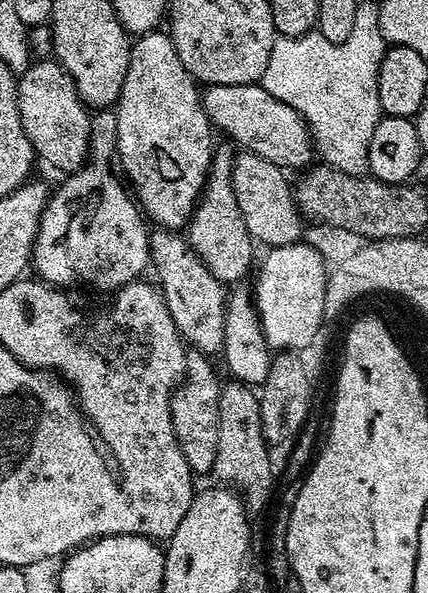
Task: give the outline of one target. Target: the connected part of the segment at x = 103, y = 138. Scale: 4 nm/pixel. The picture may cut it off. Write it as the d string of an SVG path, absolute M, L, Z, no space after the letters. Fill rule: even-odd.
M103 110L98 114L91 116L91 133L89 134L89 159L84 163L83 167L78 168L76 172L70 173L66 177L67 180L59 189L52 191L47 197L47 205L39 219L39 229L37 230L37 238L35 245L31 251L31 261L33 265L34 275L43 283L51 285L52 288L60 290L71 290L74 284L88 284L91 288L100 288L106 294L114 293L117 288L124 288L127 284L132 284L134 280L140 279L144 275L143 271L148 271L149 261L151 259L151 238L149 235L149 224L145 219L144 213L141 211L138 203L129 195L128 189L125 187L124 181L117 175L116 169L113 167L113 157L117 152L117 115L114 111Z

